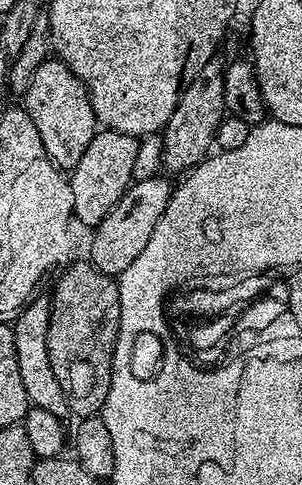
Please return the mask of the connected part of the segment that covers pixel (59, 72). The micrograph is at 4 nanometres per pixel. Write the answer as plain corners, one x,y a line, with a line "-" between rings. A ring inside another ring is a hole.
48,59
41,63
41,67
37,67
37,71
33,71
33,79
27,92
22,94
21,101
29,119
33,119
33,124
37,126
41,143
45,143
48,159
58,165
60,170
74,169
97,132
91,100
81,79
73,75
73,71
69,71
63,61

